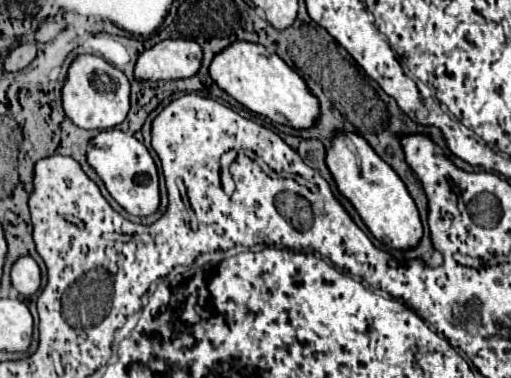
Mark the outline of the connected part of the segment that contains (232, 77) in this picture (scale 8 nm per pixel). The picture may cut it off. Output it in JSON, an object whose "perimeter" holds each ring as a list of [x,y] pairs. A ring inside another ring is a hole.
{"perimeter":[[[232,42],[226,50],[214,54],[208,74],[234,100],[256,114],[268,116],[272,122],[292,128],[308,128],[318,118],[318,98],[306,90],[304,80],[282,58],[268,52],[262,44]]]}

